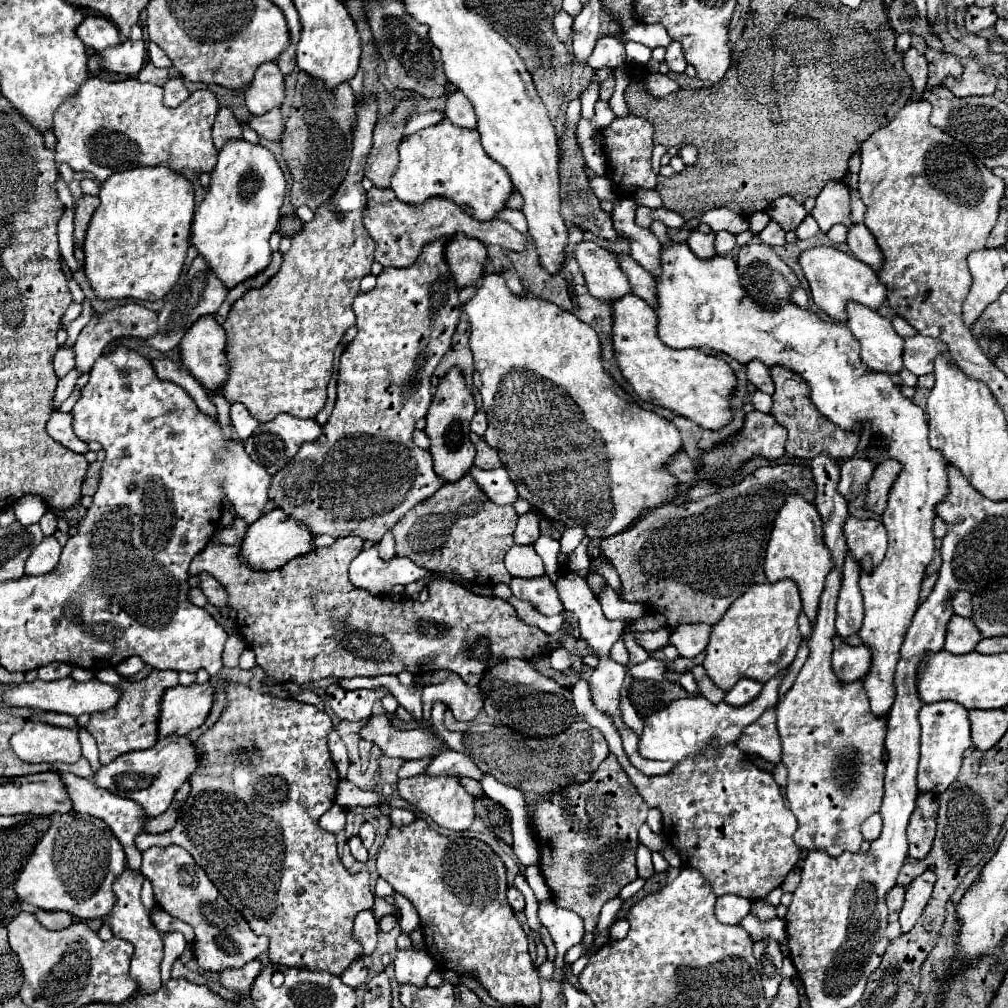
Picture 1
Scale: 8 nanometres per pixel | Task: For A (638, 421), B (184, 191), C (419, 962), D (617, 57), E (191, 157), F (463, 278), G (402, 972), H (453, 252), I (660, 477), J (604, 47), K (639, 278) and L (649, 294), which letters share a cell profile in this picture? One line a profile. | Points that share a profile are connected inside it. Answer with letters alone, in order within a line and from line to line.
A I
B
C G
D J
E
F H
K L

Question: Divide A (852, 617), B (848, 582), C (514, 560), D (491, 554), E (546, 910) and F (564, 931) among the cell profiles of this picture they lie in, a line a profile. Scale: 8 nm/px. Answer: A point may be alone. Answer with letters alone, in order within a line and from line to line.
A B
C
D
E F

